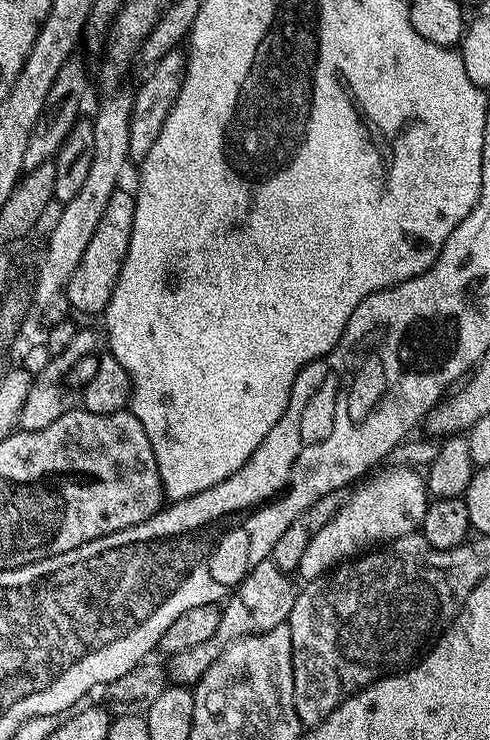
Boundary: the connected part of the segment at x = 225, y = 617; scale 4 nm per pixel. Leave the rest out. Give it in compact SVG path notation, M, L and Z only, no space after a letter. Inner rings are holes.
M271 558L258 562L247 572L232 589L222 608L222 622L218 622L218 631L202 646L193 646L190 650L182 650L182 654L167 657L167 679L176 686L194 686L214 666L214 662L235 640L244 636L262 634L266 630L274 630L274 626L287 624L290 610L294 610L294 602L298 591L297 585L292 585L292 580L285 569L280 568Z

